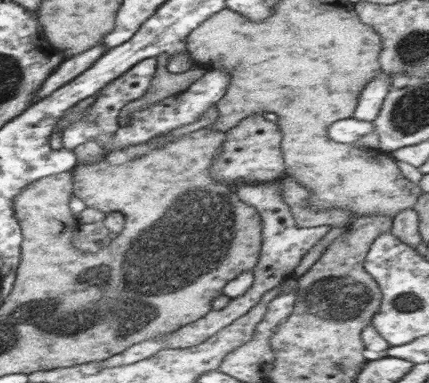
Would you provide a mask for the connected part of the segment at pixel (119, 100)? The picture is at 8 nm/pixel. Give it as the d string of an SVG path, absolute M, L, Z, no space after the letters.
M157 57L148 58L146 61L140 62L134 69L131 69L127 74L117 78L110 85L107 85L97 96L97 100L89 107L88 116L85 116L81 122L71 124L69 128L63 131L63 144L65 149L75 150L81 144L87 144L89 140L95 140L104 148L111 145L111 141L115 141L115 136L118 136L119 129L122 128L123 119L121 111L130 102L135 102L139 98L147 95L149 87L153 83L157 75Z

